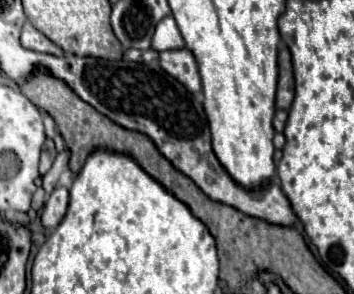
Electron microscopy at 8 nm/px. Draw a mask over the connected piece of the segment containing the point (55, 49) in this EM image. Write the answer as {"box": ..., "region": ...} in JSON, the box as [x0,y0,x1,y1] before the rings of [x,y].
{"box":[20,21,62,55],"region":[[[26,21],[22,35],[20,35],[20,43],[24,49],[30,51],[38,51],[38,53],[50,53],[50,55],[62,55],[62,49],[58,45],[54,45],[46,35],[42,35],[36,27],[32,27],[32,23]]]}

